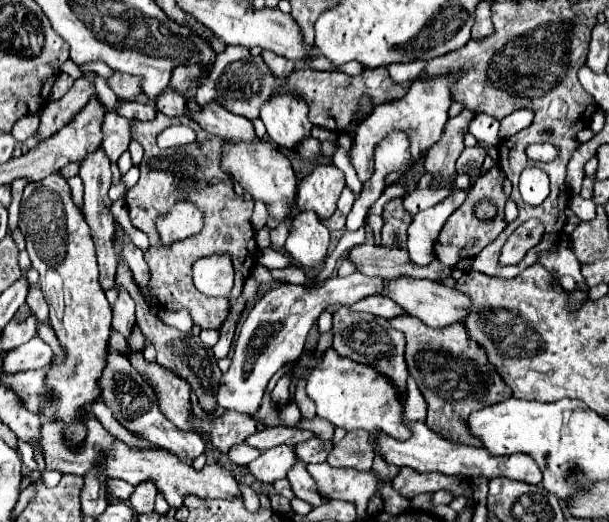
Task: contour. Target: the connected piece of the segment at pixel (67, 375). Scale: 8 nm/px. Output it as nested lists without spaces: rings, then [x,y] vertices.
[[[58,173],[42,179],[38,183],[28,183],[20,203],[20,231],[26,239],[26,251],[32,259],[32,267],[40,273],[40,289],[44,299],[50,307],[50,327],[56,333],[60,345],[64,347],[64,357],[52,357],[52,363],[46,373],[46,389],[44,399],[40,401],[40,415],[62,423],[64,441],[70,449],[80,449],[86,439],[86,427],[82,423],[84,411],[88,405],[100,399],[100,377],[108,357],[108,337],[110,337],[110,303],[104,297],[104,291],[98,283],[98,267],[96,267],[96,253],[94,243],[90,237],[90,227],[84,223],[82,211],[70,199],[70,187],[66,179]]]

